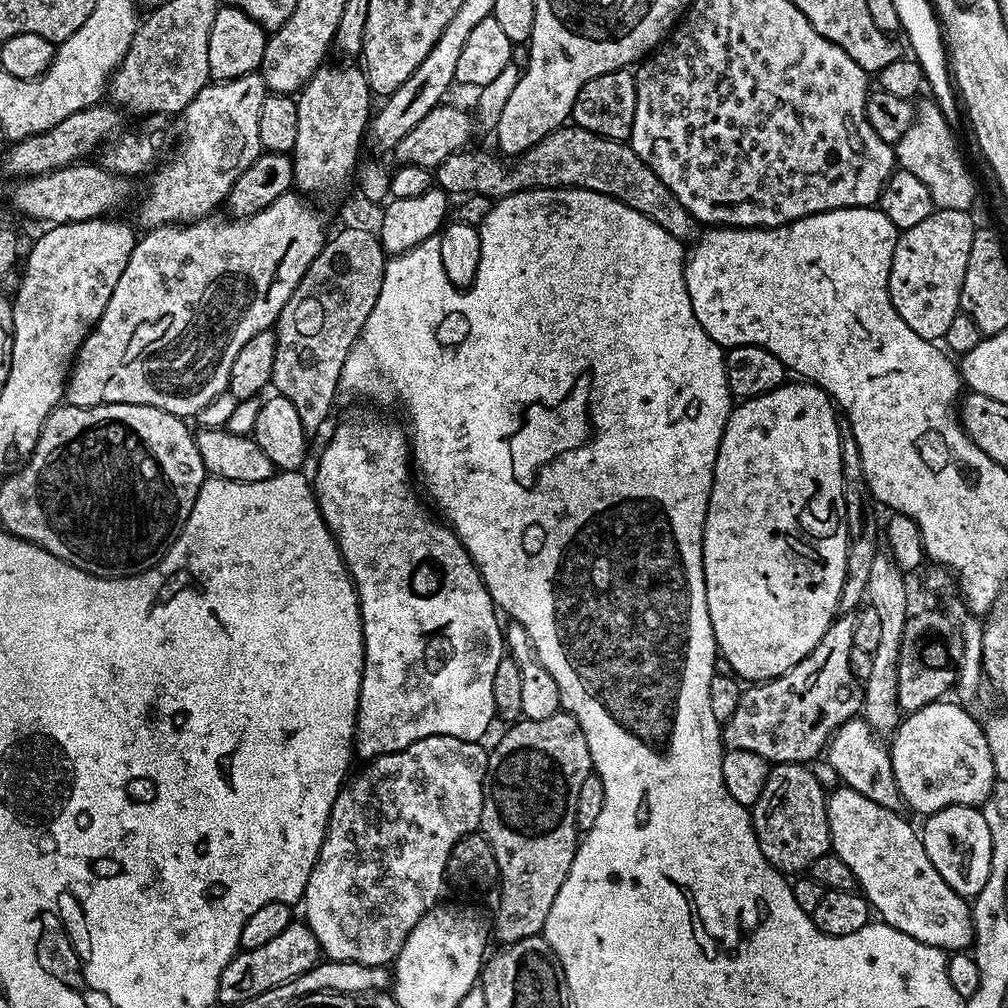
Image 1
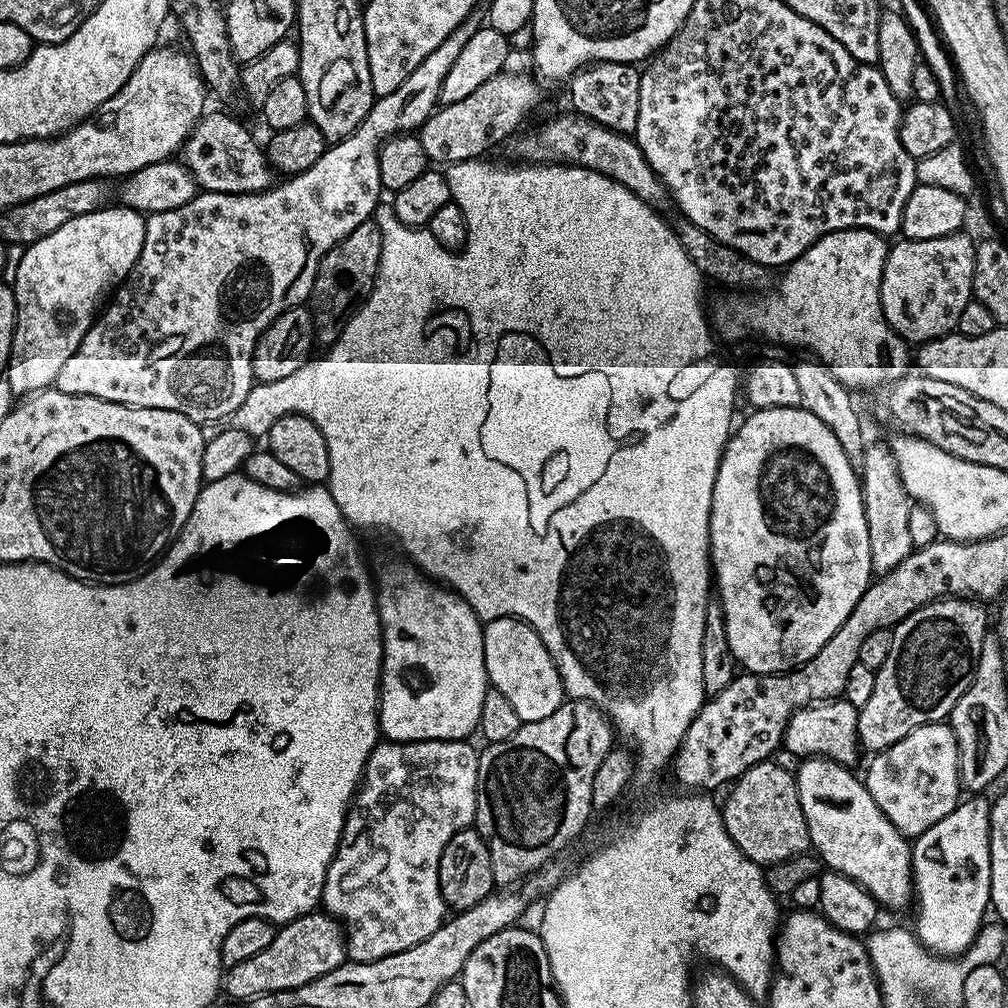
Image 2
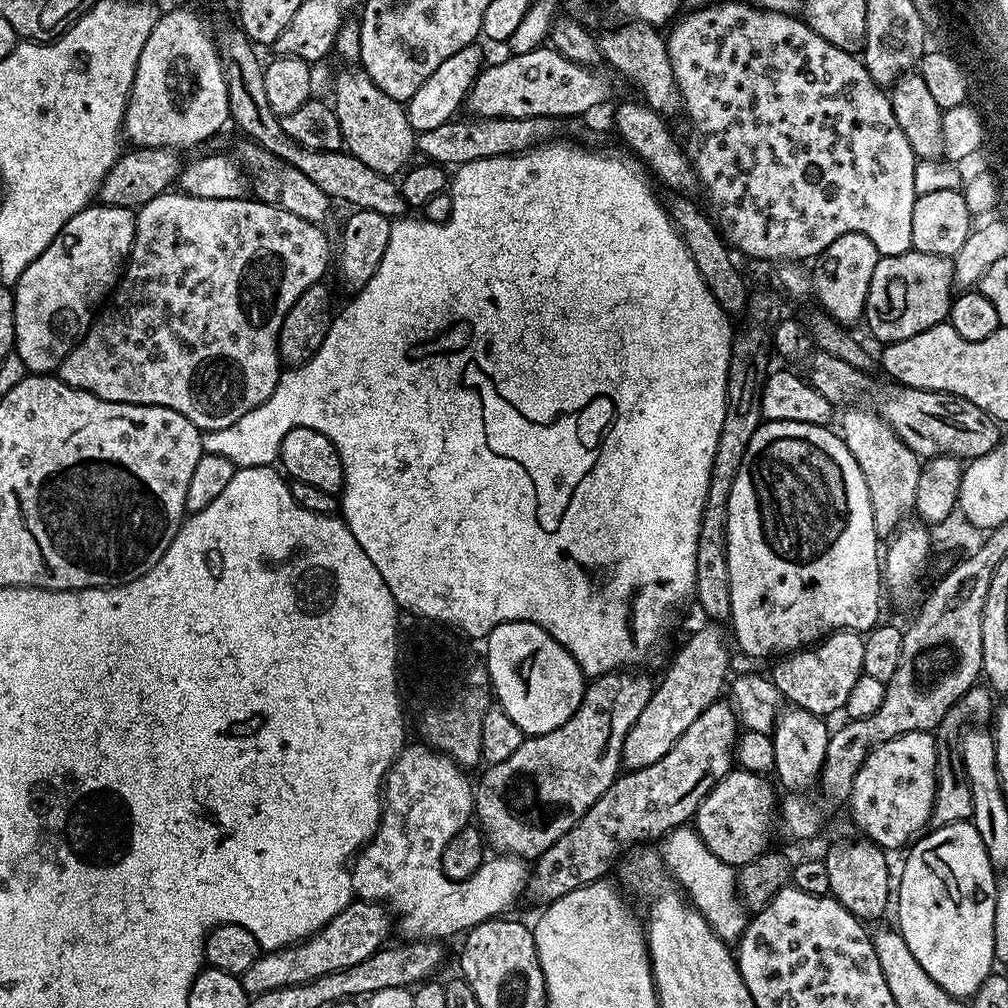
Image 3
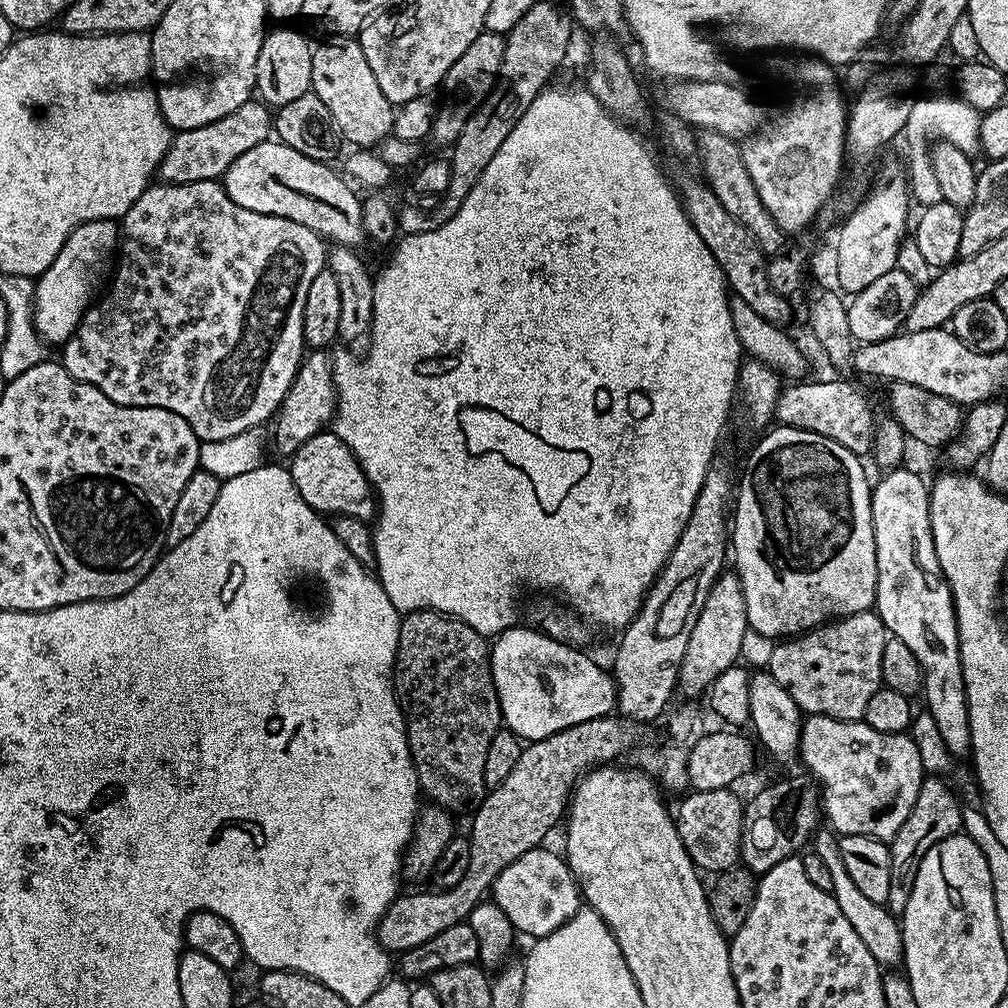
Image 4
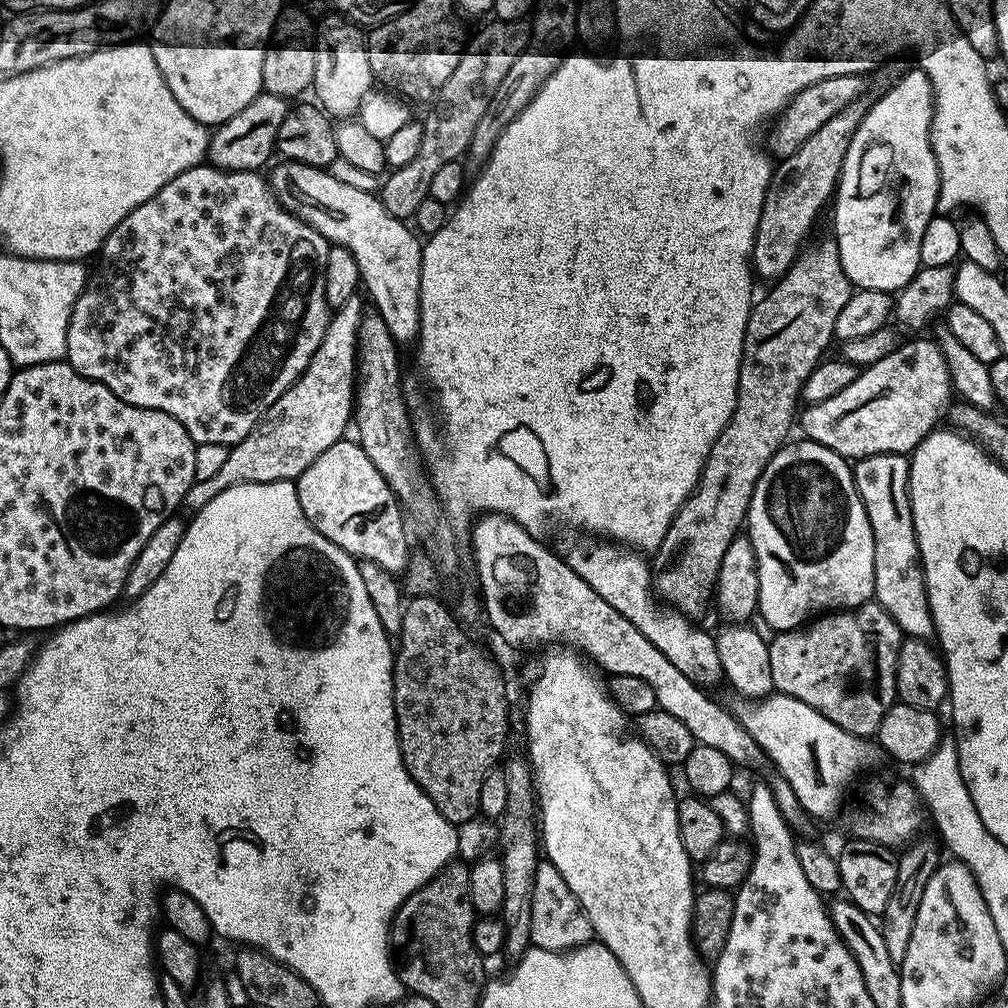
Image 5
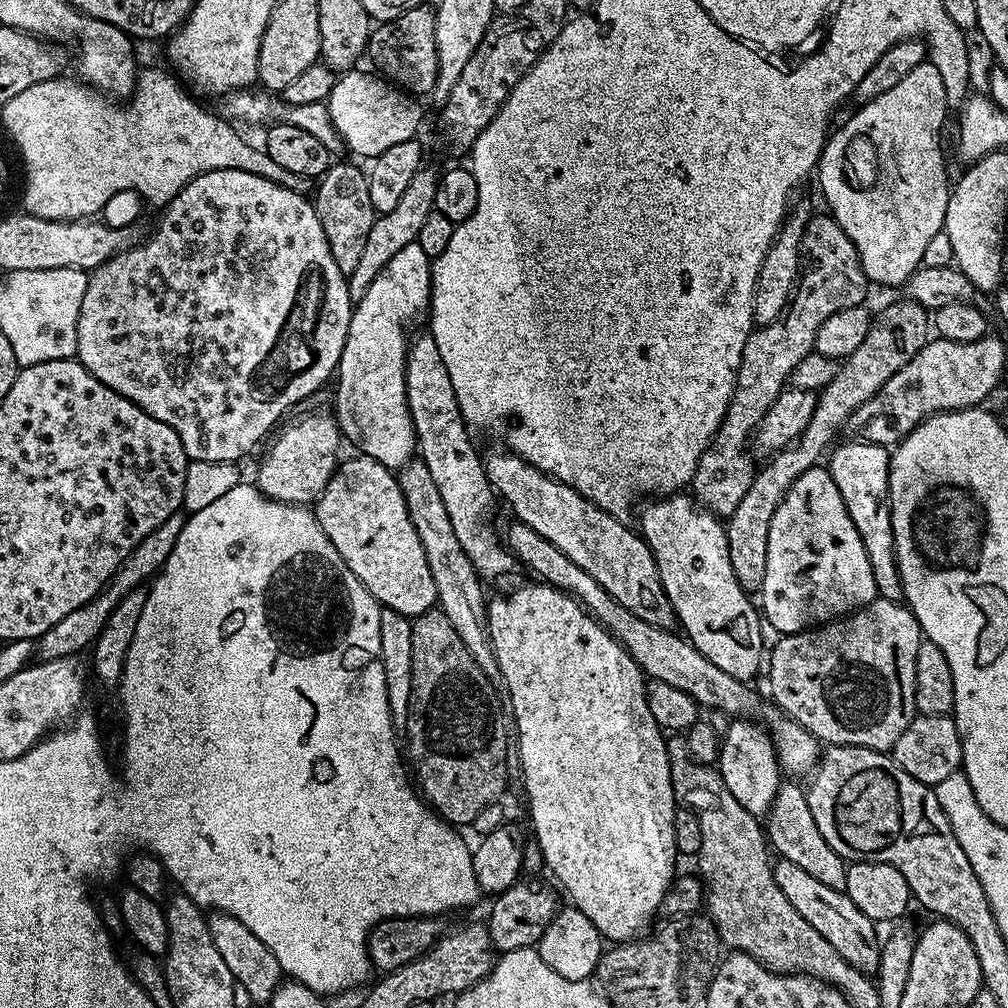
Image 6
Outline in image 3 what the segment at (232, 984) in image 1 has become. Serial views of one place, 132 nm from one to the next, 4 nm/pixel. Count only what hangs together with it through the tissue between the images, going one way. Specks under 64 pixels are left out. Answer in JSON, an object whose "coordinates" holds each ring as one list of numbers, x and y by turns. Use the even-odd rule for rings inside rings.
{"coordinates":[[353,899,352,903,346,906,346,910,334,914,334,918,325,928,319,928,308,939,301,940,298,944,291,944,288,948,279,948,276,952,264,952,258,957,254,966,250,966,250,970,244,972,242,977,244,990,252,996,257,996,266,990,308,984,322,974,344,972,350,966,358,966,358,962,370,958,378,949,385,947,389,943,388,935,391,932,394,932,394,916,385,905,378,904,374,900]]}

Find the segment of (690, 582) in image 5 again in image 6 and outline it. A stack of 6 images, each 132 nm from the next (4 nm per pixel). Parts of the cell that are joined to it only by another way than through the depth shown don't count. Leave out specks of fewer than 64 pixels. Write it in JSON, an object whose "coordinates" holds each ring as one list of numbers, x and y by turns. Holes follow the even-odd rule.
{"coordinates":[[831,214,813,215,802,234,800,276,792,298,774,322,757,327,748,335,728,409,716,436,698,462,698,470,694,470,690,492,701,508,721,518,732,516,734,510,738,510,758,471,757,465,752,465,750,433,762,422,766,410,774,406,778,394,784,391,794,366,815,349,818,326,838,310,861,307,868,296,868,288,868,275,862,270,860,255,846,230,842,230]]}

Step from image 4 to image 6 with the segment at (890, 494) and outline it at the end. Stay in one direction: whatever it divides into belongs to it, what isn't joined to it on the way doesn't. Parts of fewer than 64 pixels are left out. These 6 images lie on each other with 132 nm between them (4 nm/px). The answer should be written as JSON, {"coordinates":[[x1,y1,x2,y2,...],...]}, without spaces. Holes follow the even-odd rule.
{"coordinates":[[852,438,849,444,839,444,831,449,827,457,828,473,834,478,834,484,842,494,842,502,846,502,846,510,866,546,877,593,883,599,899,601,904,595,904,587,900,581,894,546,894,526,890,518,889,449,883,444,874,444,863,438]]}

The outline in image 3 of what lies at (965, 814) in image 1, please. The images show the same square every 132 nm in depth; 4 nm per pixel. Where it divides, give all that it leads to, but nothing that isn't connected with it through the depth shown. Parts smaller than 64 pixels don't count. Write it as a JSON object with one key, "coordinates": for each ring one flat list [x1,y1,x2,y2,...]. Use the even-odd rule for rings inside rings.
{"coordinates":[[959,820,953,824,942,824,925,831,907,849,907,852,908,857,904,860,904,869,900,872,900,880,898,876,898,887,894,892,894,912,896,908,897,920,895,923,898,925,898,931,902,934,902,938,906,938,906,946,910,946,914,958,918,958,918,962,922,965,922,970,926,970,926,974,930,974,930,978,934,978,934,982,938,982,938,986,942,986,942,990,946,990,946,994,957,998,970,998,978,990,978,986,982,986,982,982,986,982,986,978,993,975,992,964,997,963,996,951,994,950,994,914,996,913,996,890,998,887,996,876,998,876,998,872,992,867,990,858,986,854,982,834,978,834,975,826,967,820]]}

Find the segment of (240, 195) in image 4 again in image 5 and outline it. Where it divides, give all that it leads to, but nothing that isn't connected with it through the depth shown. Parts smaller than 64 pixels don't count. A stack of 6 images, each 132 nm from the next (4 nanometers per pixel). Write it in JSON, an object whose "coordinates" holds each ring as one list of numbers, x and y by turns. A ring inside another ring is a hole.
{"coordinates":[[284,160,270,175,270,187,280,205,291,216,309,224,314,231,322,234,329,245,346,248,354,254,358,262,361,285,367,290,367,299,372,299,371,307,379,313,386,330,396,339,397,345,404,346,417,339,420,334,420,283,422,282,422,254,424,245,421,237,405,221,400,220,390,210,386,210,383,199,376,192,358,190,331,176,328,170]]}

